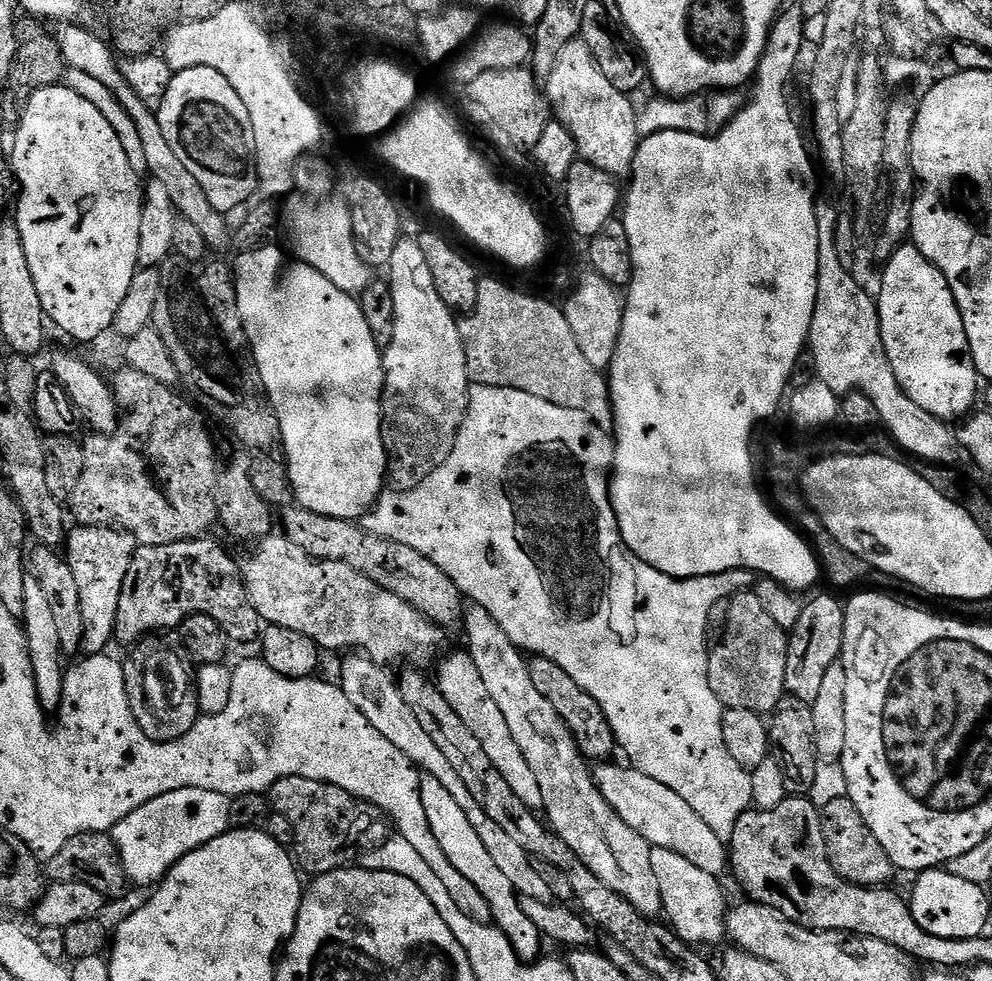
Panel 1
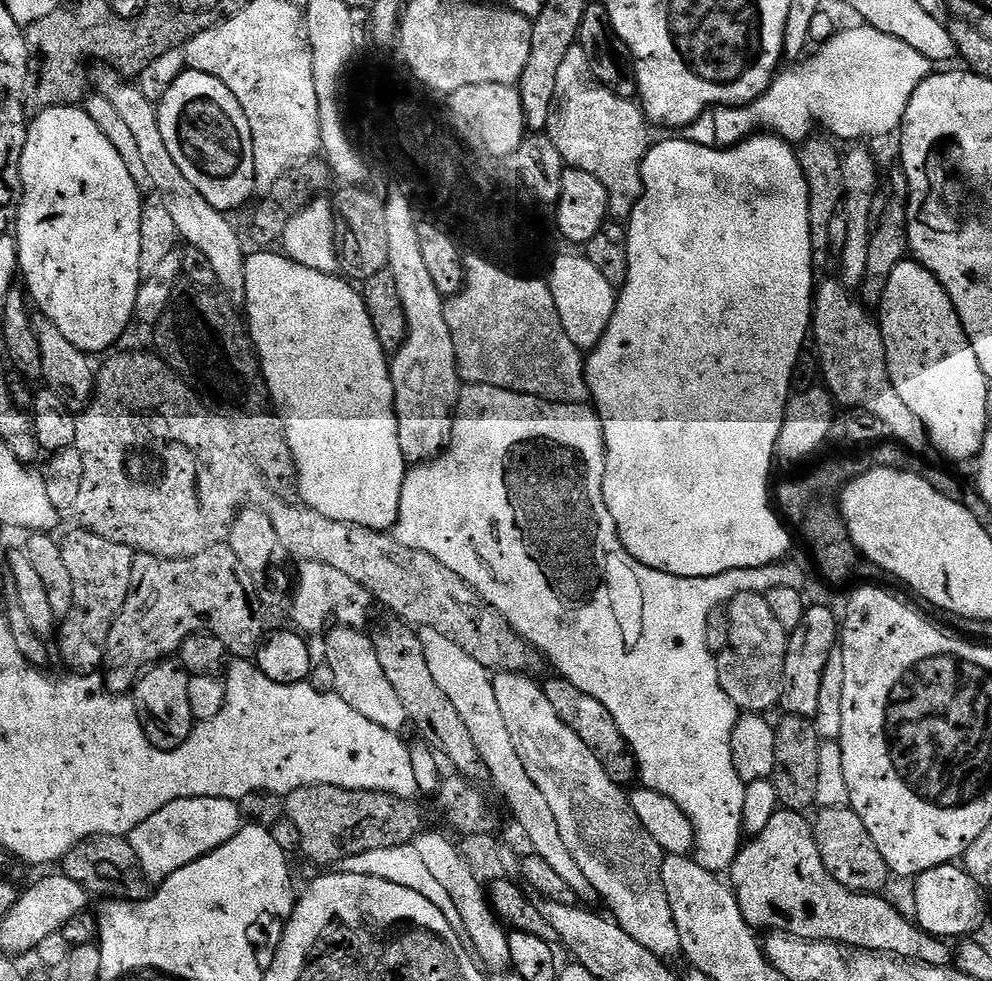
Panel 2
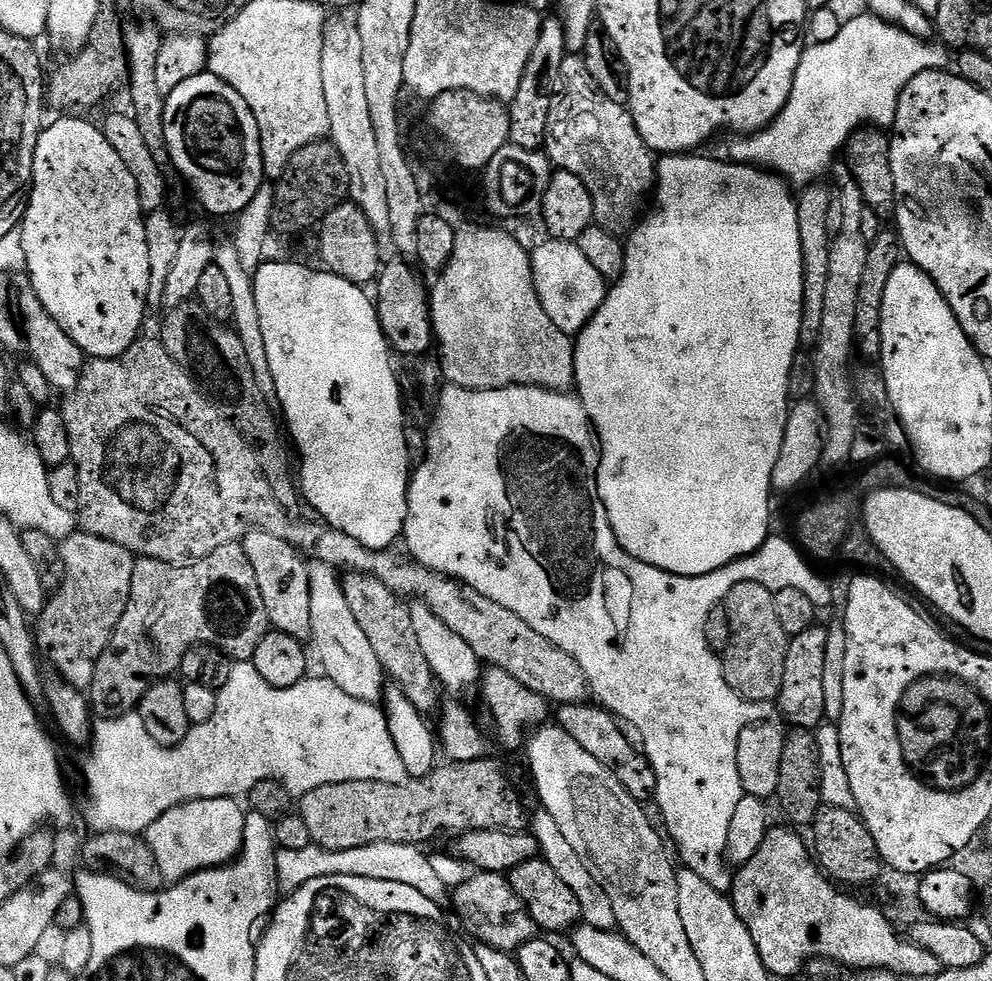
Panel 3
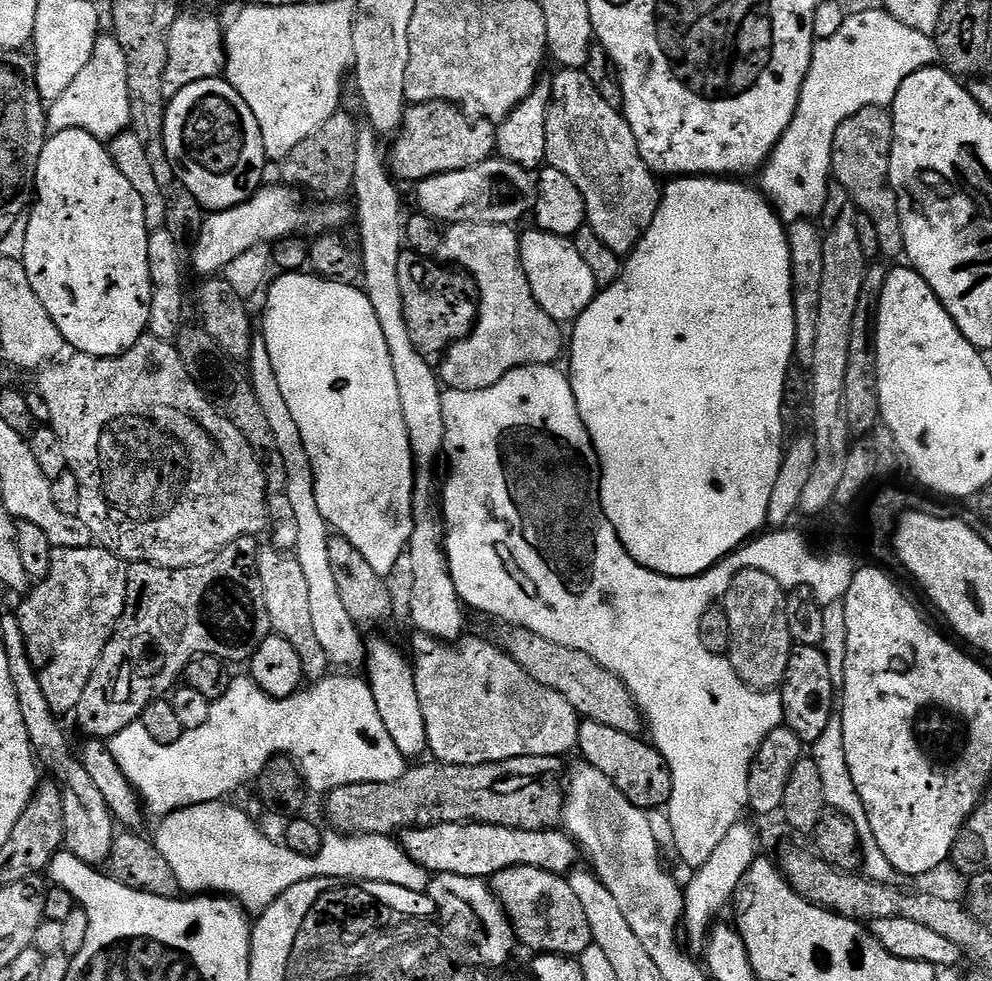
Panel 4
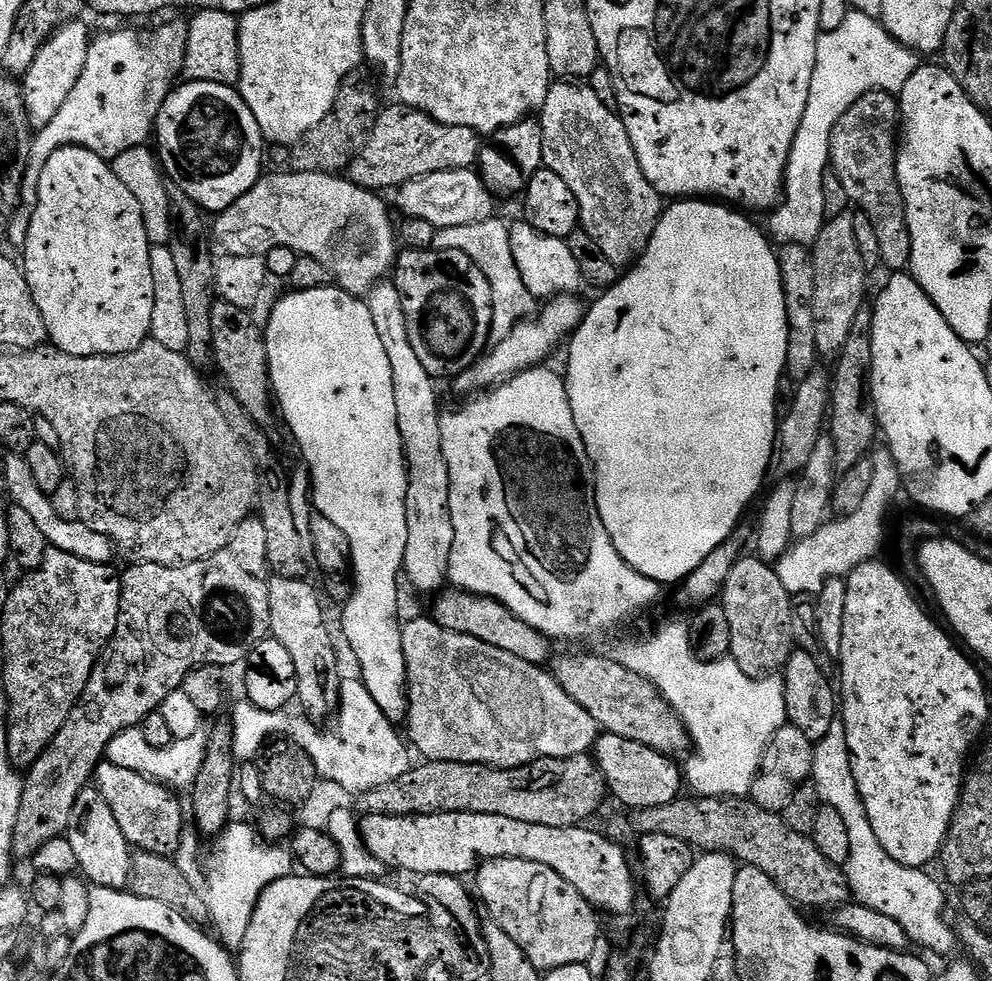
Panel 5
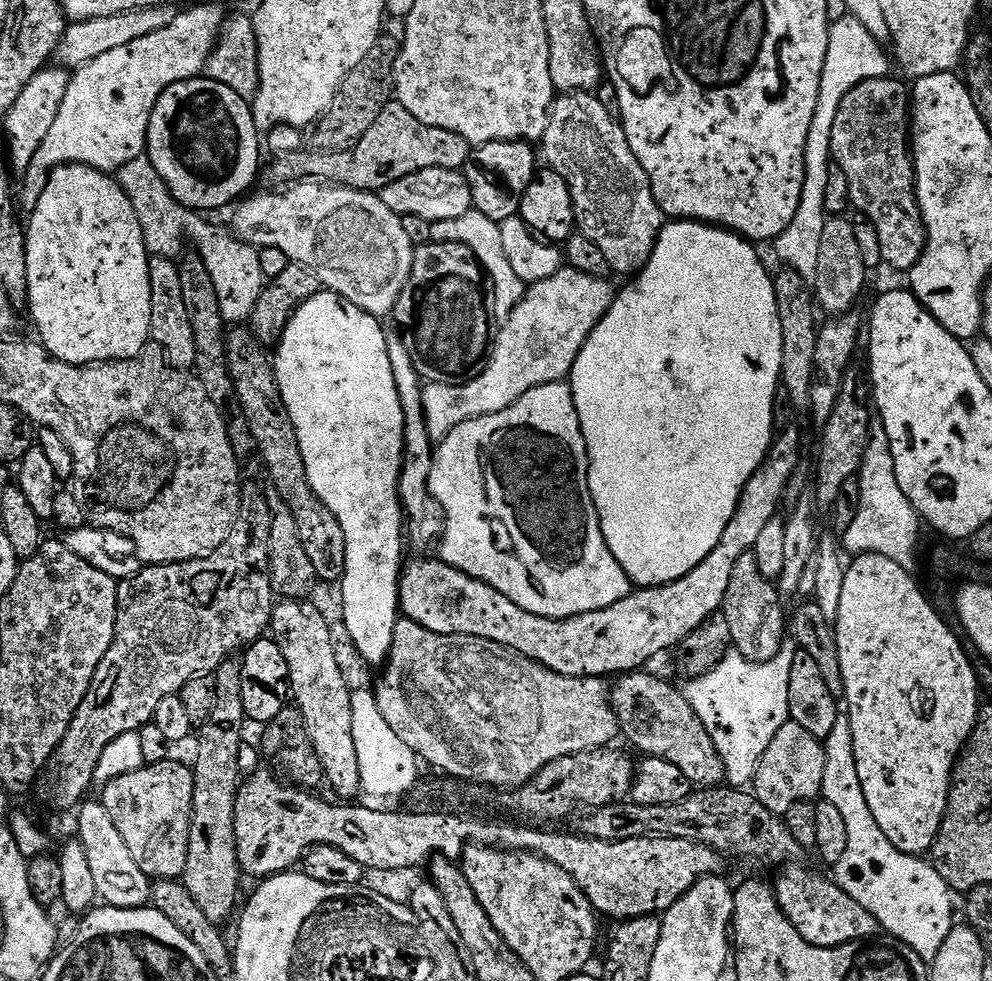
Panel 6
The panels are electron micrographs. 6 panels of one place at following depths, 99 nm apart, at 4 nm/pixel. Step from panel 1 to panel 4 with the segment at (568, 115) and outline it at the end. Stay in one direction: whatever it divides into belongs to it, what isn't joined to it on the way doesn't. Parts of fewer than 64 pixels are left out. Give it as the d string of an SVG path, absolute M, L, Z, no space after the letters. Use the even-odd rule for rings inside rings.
M566 68L557 71L557 73L557 76L553 75L551 77L552 101L548 104L548 117L546 118L547 163L551 167L562 170L562 174L566 174L566 178L570 178L570 182L574 182L574 186L578 186L578 190L582 194L582 202L586 202L587 227L592 228L594 234L598 234L598 238L602 238L602 242L606 242L606 246L610 246L610 250L614 250L621 258L627 257L628 253L636 249L636 243L644 237L646 230L654 222L654 214L658 210L662 195L661 185L658 183L652 169L648 167L648 163L642 158L642 154L638 150L638 142L634 138L634 130L630 130L628 120L624 117L623 111L620 108L610 106L610 102L606 102L606 98L602 98L602 94L598 94L594 82L590 82L587 71L578 68Z

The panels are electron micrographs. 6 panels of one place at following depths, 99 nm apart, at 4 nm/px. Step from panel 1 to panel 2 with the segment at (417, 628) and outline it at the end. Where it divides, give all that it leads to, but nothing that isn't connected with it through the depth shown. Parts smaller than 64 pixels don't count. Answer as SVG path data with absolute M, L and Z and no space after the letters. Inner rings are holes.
M303 562L299 565L300 573L294 576L292 596L292 620L301 633L323 633L330 622L340 626L363 629L368 620L368 611L374 607L372 595L369 594L354 578L334 570L334 566L322 566L322 562Z

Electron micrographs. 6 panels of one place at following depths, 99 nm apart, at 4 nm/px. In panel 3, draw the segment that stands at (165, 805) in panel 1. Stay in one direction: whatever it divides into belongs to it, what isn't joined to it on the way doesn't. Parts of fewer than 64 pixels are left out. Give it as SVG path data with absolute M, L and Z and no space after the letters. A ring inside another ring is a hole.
M232 798L191 800L166 810L158 822L149 826L146 839L165 881L185 880L195 872L219 868L221 864L227 864L240 855L246 835L246 812L236 804L239 803Z

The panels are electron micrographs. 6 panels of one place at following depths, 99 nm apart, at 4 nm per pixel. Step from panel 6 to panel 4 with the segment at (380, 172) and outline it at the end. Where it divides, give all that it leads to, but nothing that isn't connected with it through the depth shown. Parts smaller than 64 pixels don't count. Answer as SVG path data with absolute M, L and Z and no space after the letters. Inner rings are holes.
M427 100L424 104L412 104L405 107L404 120L395 132L390 152L390 172L397 181L412 180L419 182L447 172L470 170L470 166L478 166L482 162L493 159L496 152L496 124L483 118L473 119L469 113L445 100Z

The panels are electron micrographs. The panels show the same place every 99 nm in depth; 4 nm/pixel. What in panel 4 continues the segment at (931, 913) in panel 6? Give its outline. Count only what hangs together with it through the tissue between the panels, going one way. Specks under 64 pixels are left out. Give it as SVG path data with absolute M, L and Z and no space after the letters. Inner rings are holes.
M833 718L830 726L826 726L822 738L818 738L812 743L810 759L818 765L818 771L822 777L822 791L826 794L827 807L831 811L846 814L846 818L850 818L850 822L854 822L854 826L858 830L863 875L879 884L895 885L898 874L894 870L894 866L890 866L890 858L886 858L886 854L882 854L878 842L874 842L874 830L870 830L870 818L866 818L866 806L862 806L862 798L858 798L858 789L854 787L854 778L850 775L850 765L846 763L846 745L842 742L842 722L840 719Z

